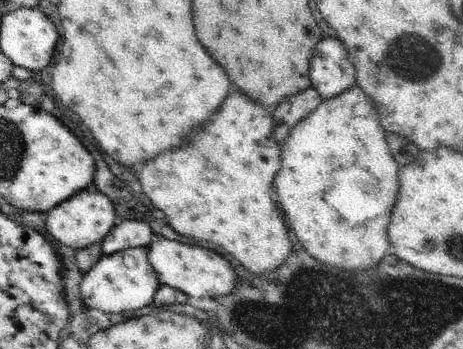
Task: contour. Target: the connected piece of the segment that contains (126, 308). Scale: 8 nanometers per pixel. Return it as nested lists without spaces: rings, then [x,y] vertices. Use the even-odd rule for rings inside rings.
[[[130,247],[110,256],[103,254],[98,262],[83,274],[84,278],[79,290],[84,304],[88,308],[96,308],[112,314],[138,311],[152,305],[161,284],[156,270],[148,262],[148,247]]]

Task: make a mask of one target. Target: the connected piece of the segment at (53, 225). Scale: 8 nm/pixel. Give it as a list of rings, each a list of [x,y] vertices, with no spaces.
[[[89,189],[75,194],[72,198],[61,202],[56,208],[47,213],[45,220],[46,230],[62,244],[73,248],[75,251],[82,250],[102,239],[112,230],[116,212],[112,201],[100,191]]]

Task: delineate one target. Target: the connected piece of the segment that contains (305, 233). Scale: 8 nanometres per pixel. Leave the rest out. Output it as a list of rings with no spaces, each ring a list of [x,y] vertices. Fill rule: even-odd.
[[[355,84],[334,98],[322,99],[312,114],[290,130],[290,136],[284,140],[281,167],[274,178],[276,198],[290,222],[290,228],[314,260],[348,272],[366,270],[378,266],[390,246],[386,230],[398,196],[400,169],[388,148],[384,130],[380,128],[380,114],[376,114],[376,106],[368,94]]]

